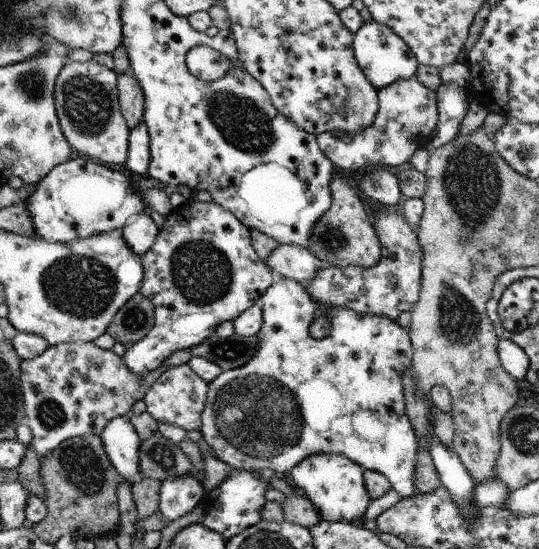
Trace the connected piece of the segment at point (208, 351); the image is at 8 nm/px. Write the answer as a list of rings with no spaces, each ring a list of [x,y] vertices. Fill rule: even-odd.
[[[234,332],[229,338],[221,338],[214,333],[199,346],[188,351],[193,356],[208,358],[217,363],[225,372],[248,363],[256,351],[257,343],[257,335],[239,336]]]

